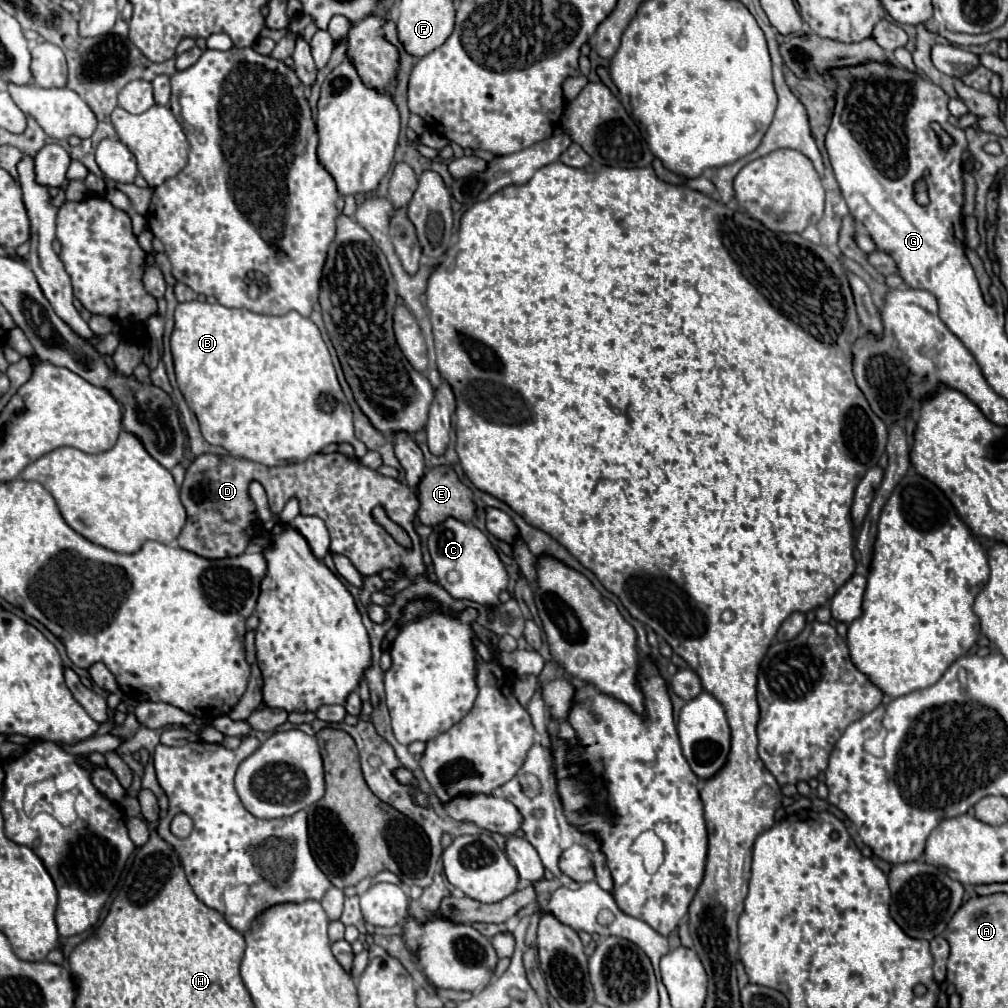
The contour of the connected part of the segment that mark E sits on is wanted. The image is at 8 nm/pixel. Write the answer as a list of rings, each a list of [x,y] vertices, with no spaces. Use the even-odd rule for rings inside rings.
[[[434,467],[426,471],[418,485],[418,519],[424,525],[438,525],[446,521],[446,517],[468,523],[476,515],[474,501],[470,509],[470,495],[470,489],[458,479],[458,475],[454,477],[452,467]]]

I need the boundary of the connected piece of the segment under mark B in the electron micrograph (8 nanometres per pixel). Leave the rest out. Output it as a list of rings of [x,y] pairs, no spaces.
[[[190,301],[190,303],[178,303],[176,311],[174,311],[174,331],[170,337],[170,349],[172,349],[172,357],[174,357],[174,369],[176,369],[176,381],[178,387],[188,403],[188,407],[194,411],[202,437],[210,443],[210,445],[218,445],[224,447],[230,455],[234,457],[242,457],[242,459],[250,459],[262,465],[290,465],[290,463],[302,463],[306,461],[310,455],[320,453],[326,445],[330,443],[350,443],[356,449],[356,457],[364,457],[366,455],[366,445],[362,445],[362,441],[358,441],[354,437],[354,425],[352,425],[352,411],[350,405],[342,393],[342,387],[336,379],[336,371],[328,353],[328,347],[320,335],[320,329],[308,319],[302,317],[300,313],[286,313],[286,315],[258,315],[252,313],[248,309],[228,309],[220,303],[200,303],[200,301]]]

